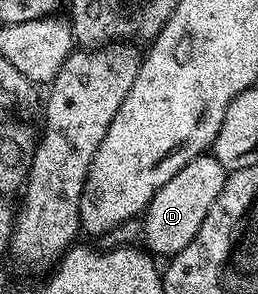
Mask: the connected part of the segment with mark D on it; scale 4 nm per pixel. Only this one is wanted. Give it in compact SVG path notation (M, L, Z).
M210 152L200 154L190 160L186 168L174 172L174 176L170 176L170 180L166 180L162 188L158 188L142 215L146 242L148 238L147 249L156 256L171 256L182 252L182 248L186 248L186 244L190 244L190 240L198 236L198 228L202 228L202 220L206 220L206 212L210 212L228 176L229 171L222 164L218 164L218 160Z

